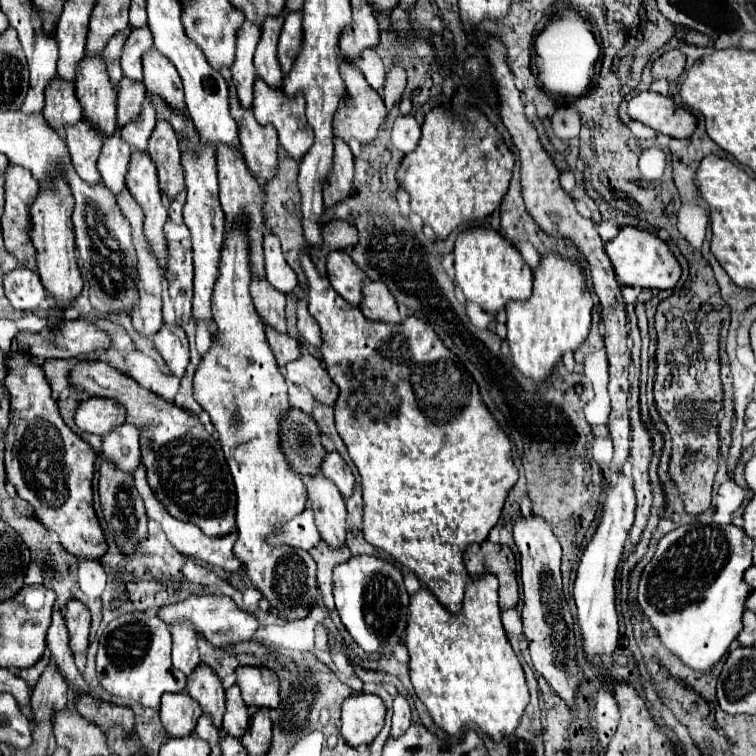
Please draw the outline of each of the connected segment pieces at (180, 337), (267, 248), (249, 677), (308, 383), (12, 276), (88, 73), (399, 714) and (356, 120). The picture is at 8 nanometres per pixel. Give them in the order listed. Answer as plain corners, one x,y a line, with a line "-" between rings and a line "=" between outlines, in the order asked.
164,323
160,331
154,335
154,345
158,353
164,357
172,375
182,377
188,365
188,339
180,325
=
264,233
264,269
266,269
266,279
280,289
282,293
290,293
296,287
296,273
292,267
286,263
280,239
274,233
=
240,667
236,671
242,699
248,707
270,707
276,709
280,703
278,677
266,667
=
300,345
300,357
284,367
284,375
288,381
304,385
310,389
316,401
324,405
334,405
338,397
338,385
330,381
328,371
320,365
316,357
308,353
304,345
=
18,267
4,275
4,293
12,307
22,311
34,311
46,299
38,273
28,267
=
86,55
76,67
76,97
96,129
112,135
116,127
116,89
106,73
104,57
=
394,695
394,715
392,715
392,737
402,735
412,725
412,709
404,695
=
340,61
340,75
346,85
346,95
334,113
334,133
344,141
350,141
350,137
354,137
358,139
358,143
370,143
372,139
376,139
378,129
386,119
384,101
378,95
378,91
368,85
364,75
352,61

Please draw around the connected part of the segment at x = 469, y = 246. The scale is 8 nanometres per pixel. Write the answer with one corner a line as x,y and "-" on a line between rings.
464,229
454,245
454,267
456,283
464,291
464,297
476,301
484,311
500,311
510,299
528,299
532,295
532,269
520,251
494,229

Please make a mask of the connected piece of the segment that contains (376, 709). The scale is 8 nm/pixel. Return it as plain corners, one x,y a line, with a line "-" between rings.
356,693
342,703
342,737
346,745
370,745
384,727
386,705
378,695

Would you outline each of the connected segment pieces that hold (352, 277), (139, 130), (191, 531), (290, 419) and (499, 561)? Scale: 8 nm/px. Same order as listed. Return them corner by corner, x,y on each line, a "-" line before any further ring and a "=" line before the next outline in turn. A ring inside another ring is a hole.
332,251
326,257
326,271
332,287
340,297
344,297
352,305
360,305
362,301
362,281
366,275
344,251
=
146,95
144,103
142,103
142,113
134,121
130,121
122,127
122,137
130,143
132,149
146,151
148,139
150,139
154,127
156,127
156,107
152,105
152,97
=
140,461
140,465
136,467
136,473
134,473
134,485
136,485
138,493
140,493
142,499
144,499
144,505
146,505
146,513
148,513
148,517
154,519
154,521
158,521
158,523
162,525
162,529
164,529
168,541
170,541
180,553
190,555
190,557
194,557
194,559
200,559
200,561
204,561
204,563
208,563
208,565
222,567
226,573
234,573
234,571
240,569
242,561
232,553
234,543
236,543
236,539
238,539
238,531
228,533
228,535
224,535
224,537
210,537
210,535
204,535
202,529
200,529
198,525
188,523
188,521
180,521
180,519
168,515
166,507
156,499
154,491
152,491
150,485
148,485
148,479
146,479
146,467
142,465
142,461
=
290,409
282,421
282,449
288,457
288,463
302,477
312,477
322,465
326,449
320,443
318,425
312,417
=
488,539
482,543
474,543
464,551
464,565
472,577
480,575
482,571
492,571
500,579
500,609
516,607
516,557
508,545
496,545

